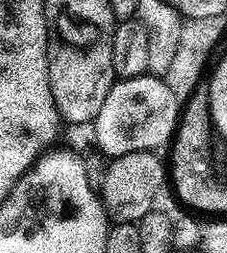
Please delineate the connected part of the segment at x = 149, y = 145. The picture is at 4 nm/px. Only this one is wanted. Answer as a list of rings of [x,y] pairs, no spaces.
[[[143,75],[141,77],[124,77],[115,80],[108,91],[108,99],[104,99],[104,107],[100,107],[94,116],[92,130],[99,153],[113,159],[120,155],[128,155],[132,151],[162,151],[174,139],[174,129],[178,126],[180,97],[162,82],[161,76]]]

